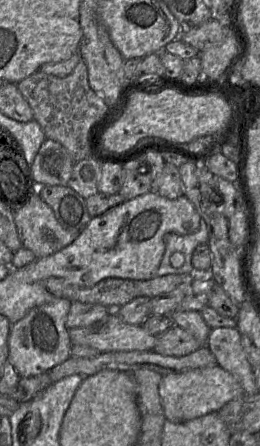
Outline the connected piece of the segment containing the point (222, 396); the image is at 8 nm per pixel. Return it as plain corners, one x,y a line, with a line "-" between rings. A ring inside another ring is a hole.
217,365
162,376
159,394
166,419
174,423
183,423
219,412
228,402
244,394
244,390
234,375

